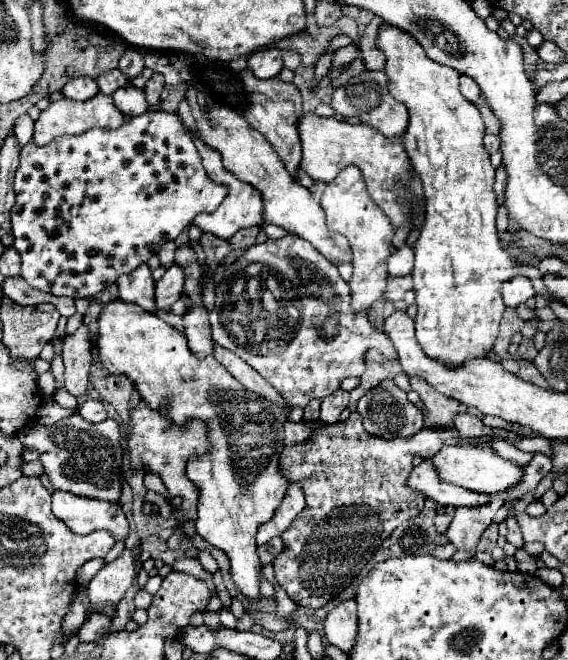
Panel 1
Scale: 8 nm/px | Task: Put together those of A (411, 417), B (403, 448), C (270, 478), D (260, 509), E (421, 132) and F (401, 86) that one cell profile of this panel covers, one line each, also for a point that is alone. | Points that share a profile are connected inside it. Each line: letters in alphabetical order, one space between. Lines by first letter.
A
B
C D
E F

